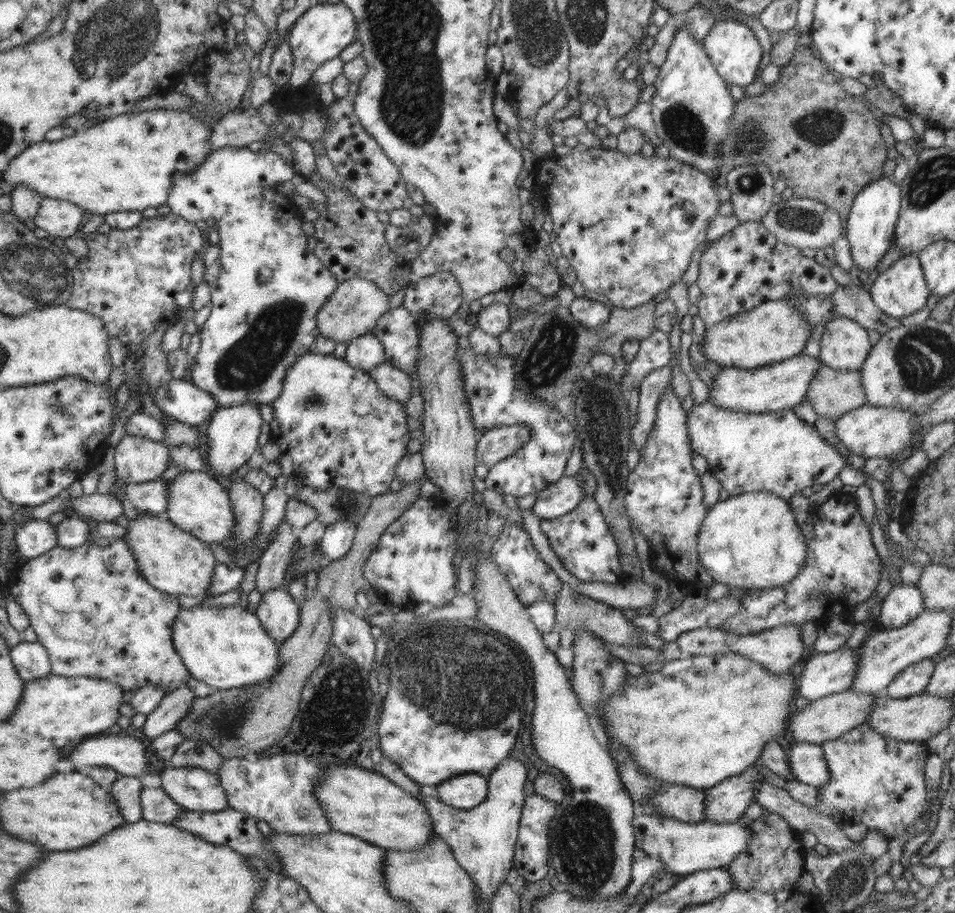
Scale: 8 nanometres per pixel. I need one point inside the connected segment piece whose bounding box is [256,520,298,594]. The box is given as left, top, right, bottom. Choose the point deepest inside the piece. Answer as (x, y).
(272, 568)

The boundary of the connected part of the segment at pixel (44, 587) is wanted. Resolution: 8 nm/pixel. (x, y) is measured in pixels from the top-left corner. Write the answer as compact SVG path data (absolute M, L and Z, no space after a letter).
M114 538L106 547L93 542L86 542L76 548L64 548L63 546L56 545L52 550L37 556L36 558L27 559L24 566L17 572L16 577L12 582L8 583L12 598L18 603L24 613L30 619L30 627L37 634L37 641L40 645L44 646L48 657L50 657L51 673L57 674L61 677L88 677L88 678L101 678L115 682L121 688L128 692L135 689L142 688L148 684L159 684L164 689L165 694L170 694L173 690L180 688L192 676L188 669L182 663L180 655L174 649L174 642L172 642L172 628L176 622L176 616L180 614L181 606L179 598L172 594L165 594L156 590L156 587L150 586L146 579L141 576L137 560L135 559L133 550L129 548L127 542L123 538Z

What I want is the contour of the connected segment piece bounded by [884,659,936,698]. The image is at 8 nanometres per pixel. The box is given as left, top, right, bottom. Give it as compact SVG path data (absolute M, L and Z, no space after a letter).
M930 659L902 669L884 689L889 697L902 698L924 692L936 666Z

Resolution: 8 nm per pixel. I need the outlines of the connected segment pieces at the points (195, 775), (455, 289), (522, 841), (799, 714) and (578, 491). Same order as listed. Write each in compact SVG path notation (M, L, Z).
M168 767L161 772L162 790L184 810L215 813L229 807L216 774L198 767Z
M451 272L415 278L405 286L403 307L417 316L453 318L462 304L461 288Z
M539 794L526 796L522 805L520 828L515 842L513 868L527 883L538 882L548 872L548 824L556 814L557 802L548 800Z
M851 690L829 694L818 700L811 701L802 710L795 710L789 716L788 742L809 742L810 744L821 745L827 740L838 738L840 735L852 730L852 728L867 723L874 703L874 694L852 692Z
M578 473L572 477L562 476L536 494L536 502L531 509L540 518L556 518L568 514L584 497Z

